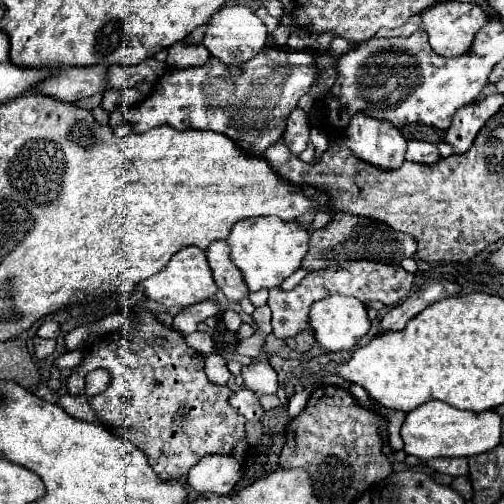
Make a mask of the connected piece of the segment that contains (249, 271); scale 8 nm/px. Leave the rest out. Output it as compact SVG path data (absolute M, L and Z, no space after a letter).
M277 217L243 219L231 229L227 243L231 247L231 259L241 269L247 287L251 291L273 289L301 267L309 249L309 231L301 229L297 221L283 221Z

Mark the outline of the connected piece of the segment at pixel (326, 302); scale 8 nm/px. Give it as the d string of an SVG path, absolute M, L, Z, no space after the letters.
M329 295L311 307L311 329L315 331L317 345L325 351L345 351L353 349L359 339L369 331L371 319L367 315L367 307L353 297L343 295Z

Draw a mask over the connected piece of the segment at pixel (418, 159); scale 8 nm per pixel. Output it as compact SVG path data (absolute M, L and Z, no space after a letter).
M409 141L409 147L407 147L407 161L415 161L415 163L421 163L421 165L431 165L431 163L437 163L439 159L439 153L437 153L437 147L427 143L427 141Z

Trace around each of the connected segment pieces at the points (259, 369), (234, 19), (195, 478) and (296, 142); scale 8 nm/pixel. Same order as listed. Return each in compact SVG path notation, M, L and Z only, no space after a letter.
M253 361L251 365L245 365L241 369L241 375L245 379L245 387L255 391L257 395L263 393L275 393L279 383L277 383L277 373L269 365L269 361Z
M235 5L235 7L223 7L221 11L217 11L213 15L213 21L207 27L207 35L201 41L211 55L215 55L221 63L225 65L241 65L247 59L251 59L253 55L257 55L261 51L261 47L267 45L267 29L261 23L261 19L247 7L243 5Z
M207 455L189 471L187 481L199 493L213 491L227 495L243 475L244 465L233 455Z
M301 109L291 111L291 115L287 117L283 141L295 157L299 157L301 151L305 151L305 147L309 145L309 121L307 121L305 111Z

